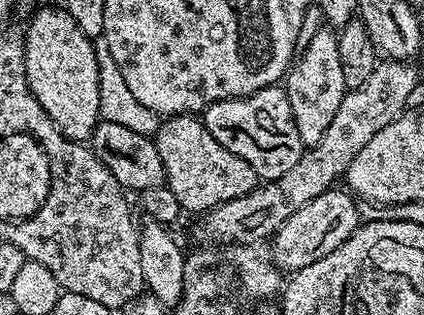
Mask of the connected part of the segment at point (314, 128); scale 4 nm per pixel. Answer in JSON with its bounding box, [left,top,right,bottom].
[284,28,347,147]

